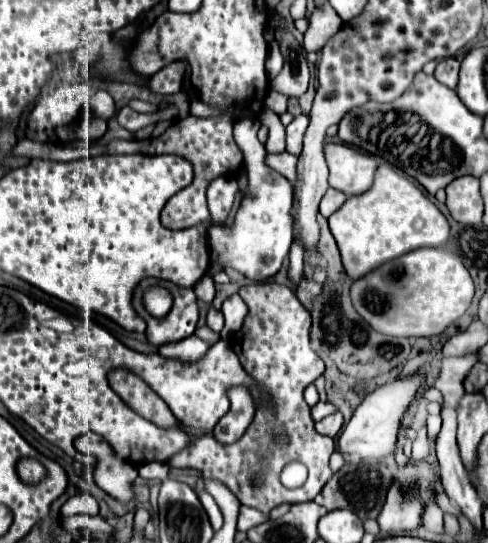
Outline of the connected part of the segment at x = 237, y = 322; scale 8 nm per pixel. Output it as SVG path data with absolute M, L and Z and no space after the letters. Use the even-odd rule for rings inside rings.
M233 294L229 296L223 306L221 306L221 312L225 316L225 328L223 328L223 334L231 334L231 332L237 332L243 324L243 318L247 316L247 306L245 302L241 300L239 294Z

